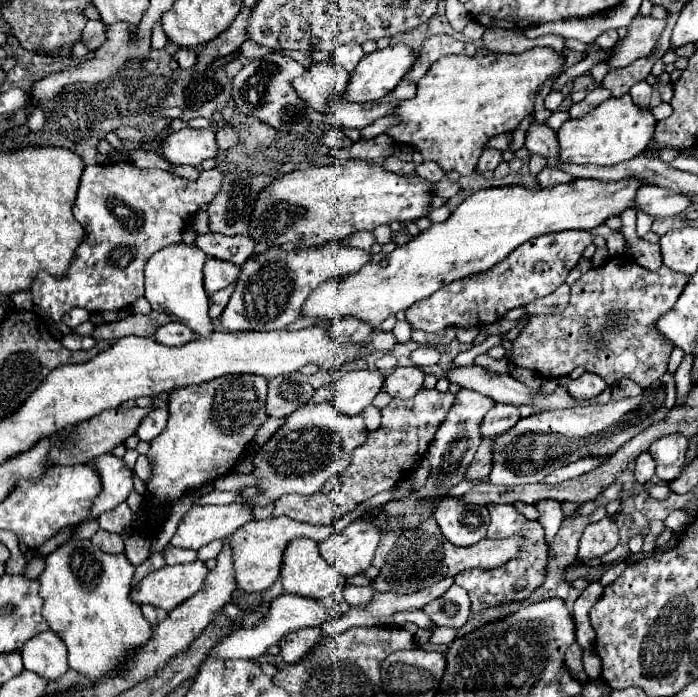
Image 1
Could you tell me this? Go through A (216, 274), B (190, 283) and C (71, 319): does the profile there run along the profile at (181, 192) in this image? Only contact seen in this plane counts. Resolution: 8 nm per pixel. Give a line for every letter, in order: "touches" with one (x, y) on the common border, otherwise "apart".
A: apart
B: touches (149, 259)
C: touches (73, 309)

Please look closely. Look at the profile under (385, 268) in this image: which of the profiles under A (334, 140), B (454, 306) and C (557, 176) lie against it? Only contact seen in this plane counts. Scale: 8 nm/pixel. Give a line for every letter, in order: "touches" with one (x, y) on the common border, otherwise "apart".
A: apart
B: touches (496, 263)
C: touches (557, 186)

